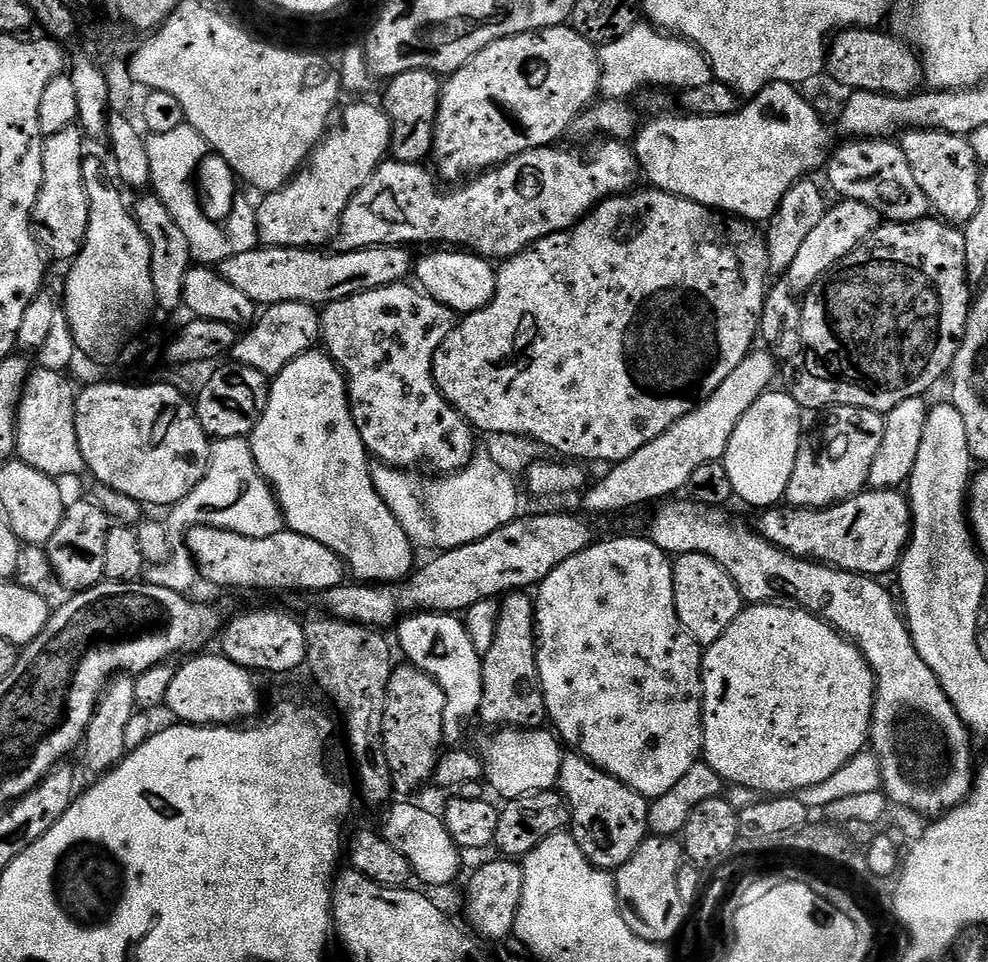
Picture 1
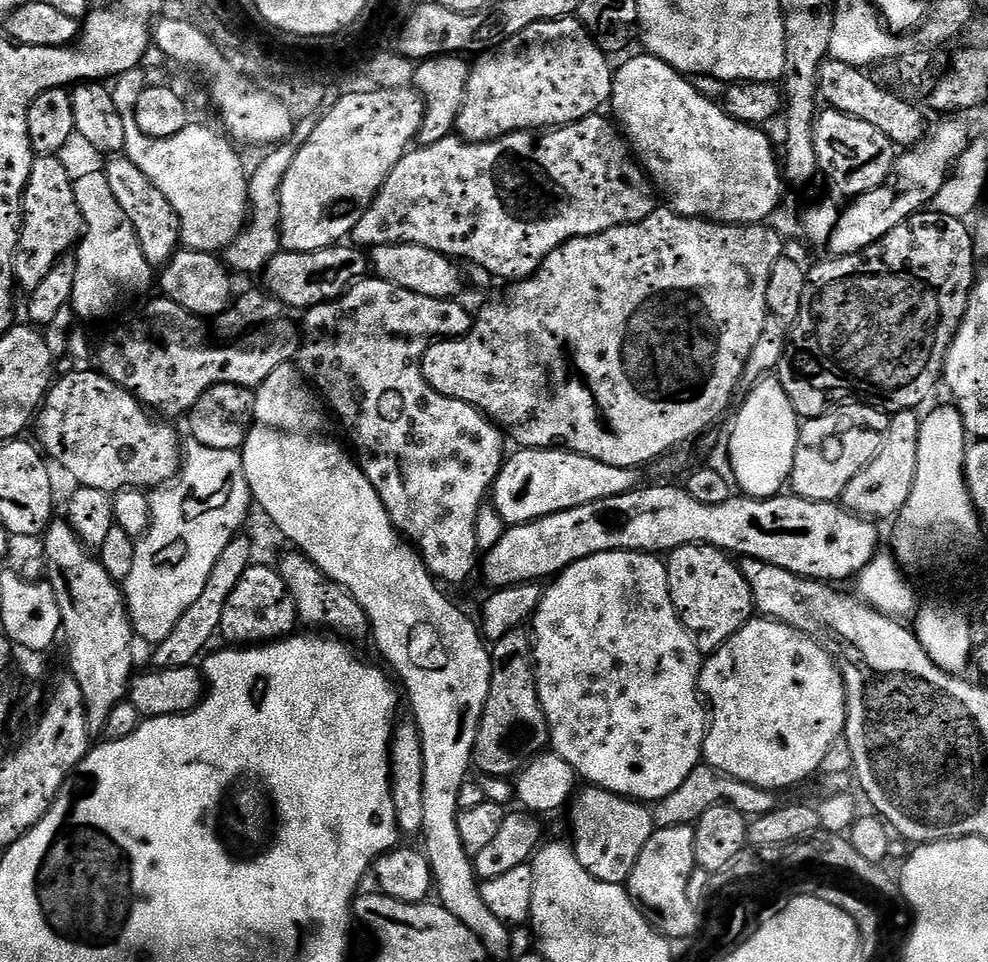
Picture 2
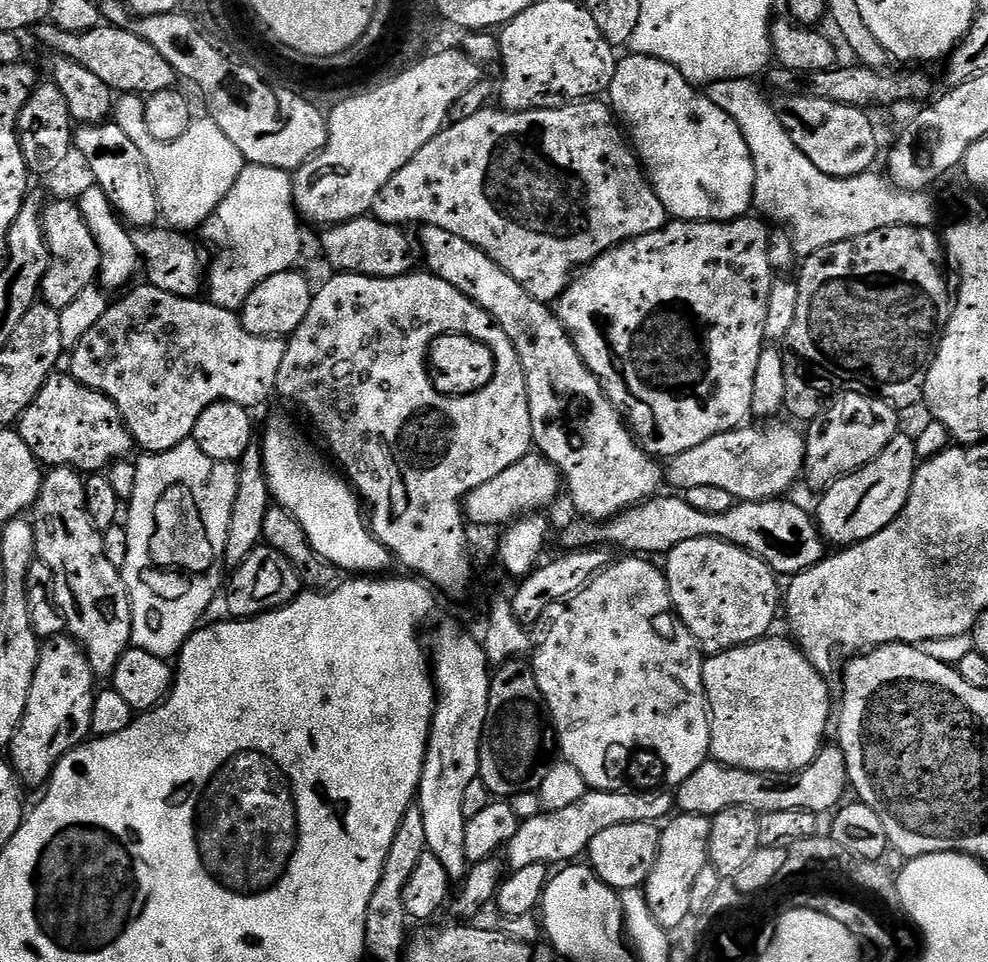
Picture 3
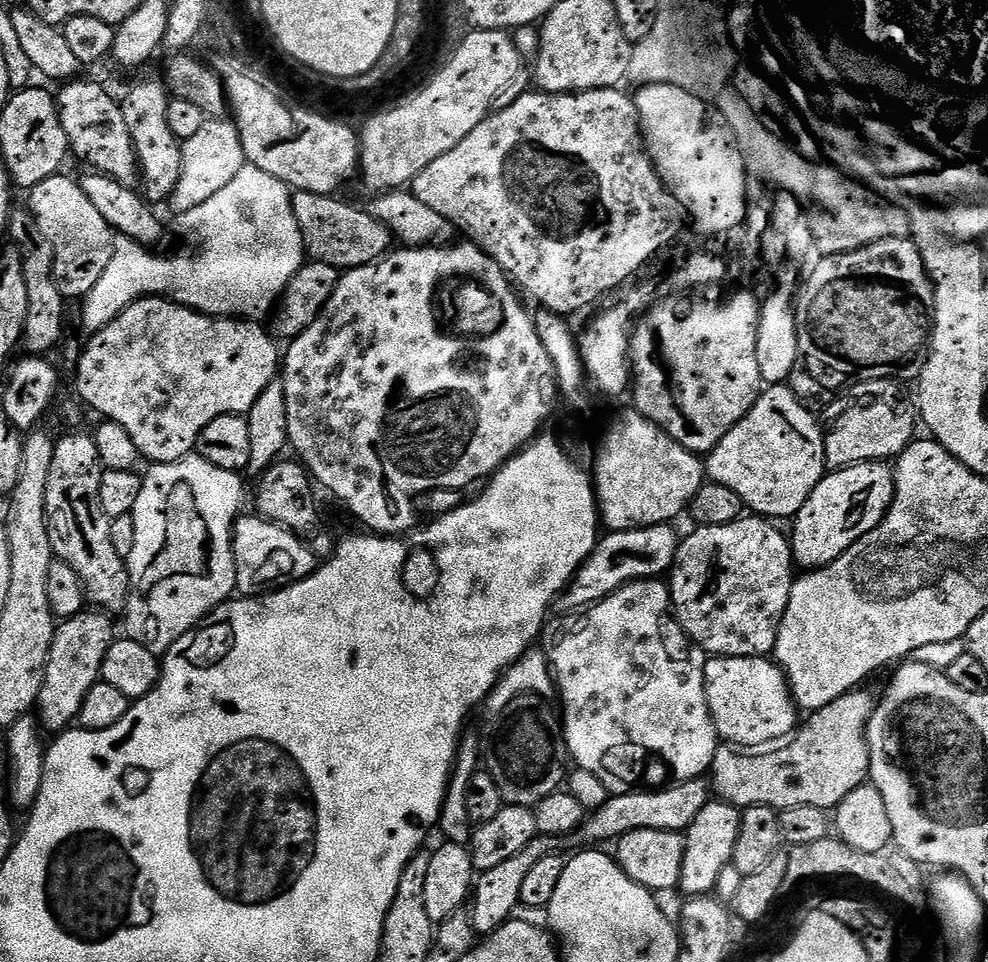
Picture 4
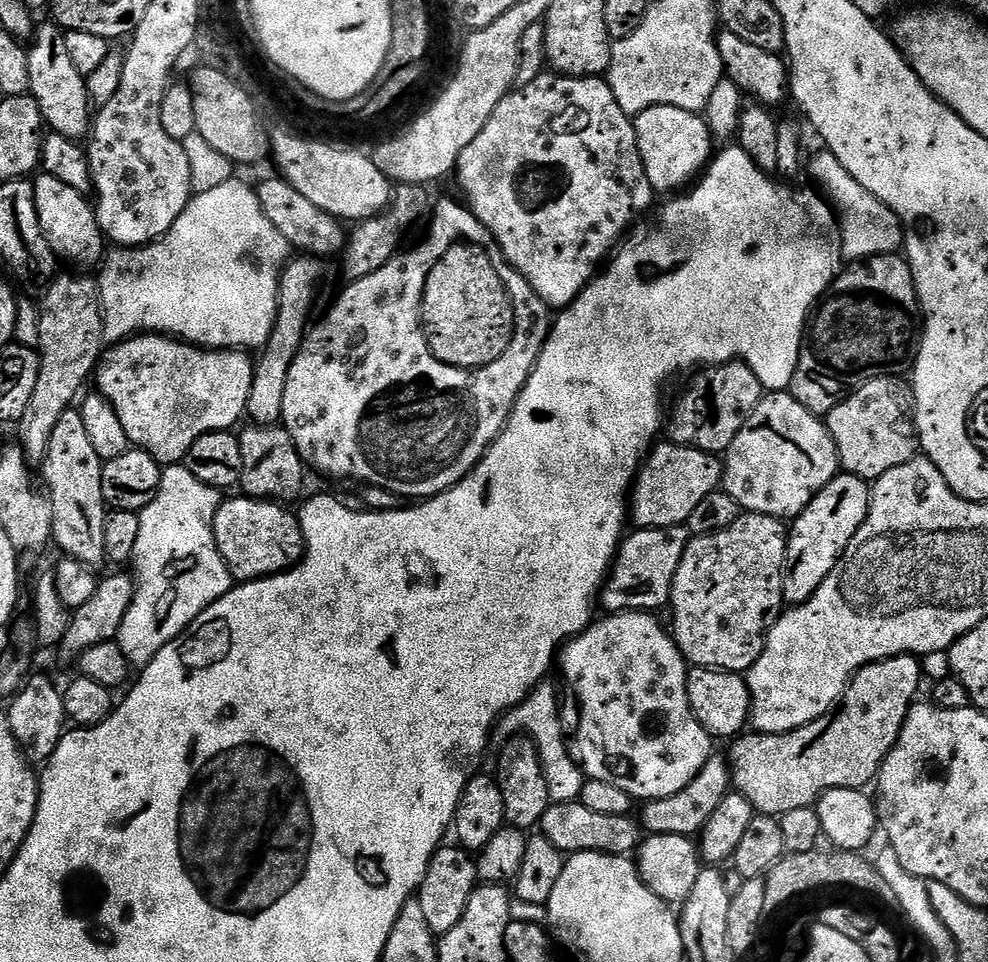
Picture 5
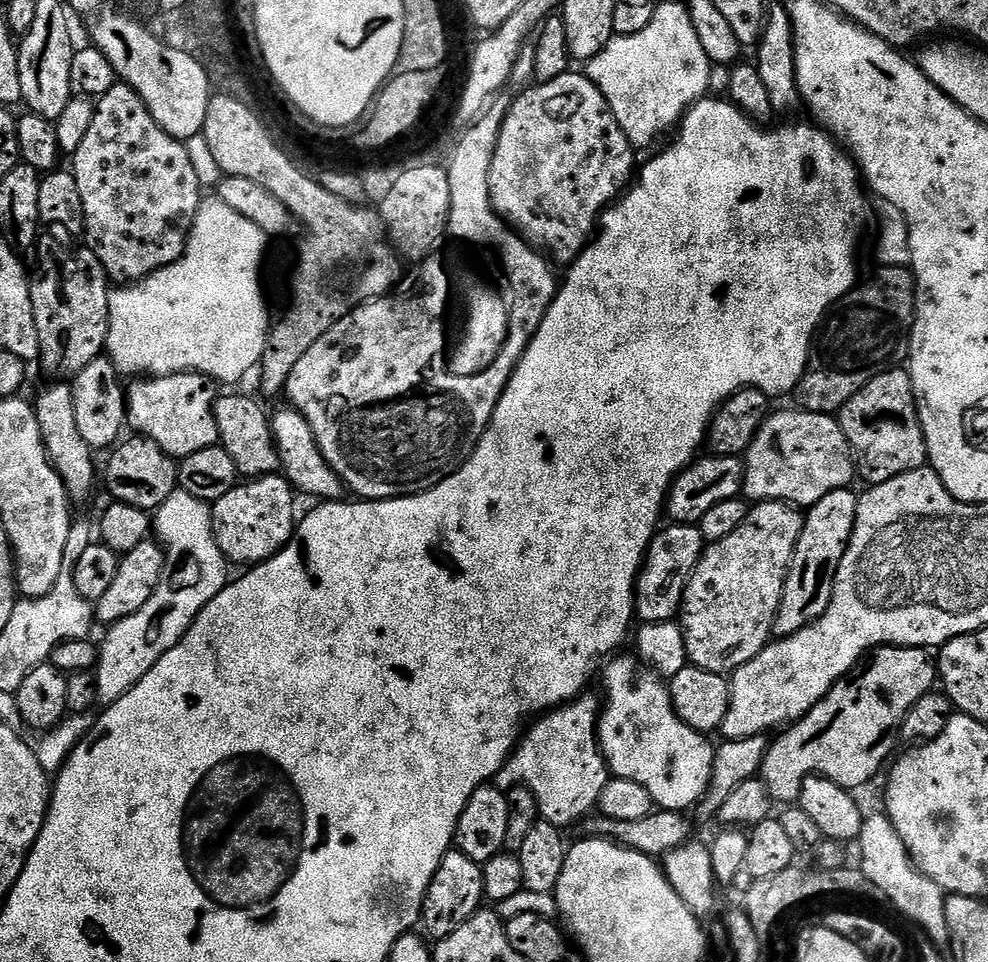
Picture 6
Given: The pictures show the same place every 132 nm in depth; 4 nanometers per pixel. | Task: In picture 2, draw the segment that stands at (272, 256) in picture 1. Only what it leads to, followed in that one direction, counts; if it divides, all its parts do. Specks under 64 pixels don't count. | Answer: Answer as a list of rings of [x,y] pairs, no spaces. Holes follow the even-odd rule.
[[[341,242],[334,248],[323,248],[313,252],[279,251],[262,269],[263,287],[279,298],[285,309],[300,308],[307,310],[336,300],[343,296],[358,280],[365,279],[370,272],[370,260],[364,256],[359,247],[347,248],[347,243]]]

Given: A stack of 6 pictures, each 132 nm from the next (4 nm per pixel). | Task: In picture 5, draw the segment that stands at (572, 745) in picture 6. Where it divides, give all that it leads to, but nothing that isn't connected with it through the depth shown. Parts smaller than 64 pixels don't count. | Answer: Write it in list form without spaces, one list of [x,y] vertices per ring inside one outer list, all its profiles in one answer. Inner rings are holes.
[[[545,678],[517,708],[505,712],[498,728],[499,731],[512,732],[508,734],[523,734],[534,742],[540,755],[542,770],[546,774],[548,799],[552,804],[570,804],[579,801],[586,777],[573,749],[571,752],[567,742],[564,741],[564,724],[560,721],[560,696],[556,693],[555,686],[551,684],[551,679]]]

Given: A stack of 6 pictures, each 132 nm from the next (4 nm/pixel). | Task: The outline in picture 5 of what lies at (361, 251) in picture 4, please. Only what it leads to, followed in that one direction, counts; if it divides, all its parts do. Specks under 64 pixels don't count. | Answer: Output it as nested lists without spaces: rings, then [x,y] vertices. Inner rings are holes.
[[[282,178],[275,179],[262,181],[261,184],[258,184],[256,193],[264,213],[270,218],[270,222],[274,222],[274,226],[278,226],[282,238],[286,238],[293,249],[301,248],[299,251],[309,256],[339,257],[346,248],[345,225],[335,216],[318,210],[314,202],[302,198],[302,194],[298,194],[298,190],[294,190],[294,186],[290,186]]]

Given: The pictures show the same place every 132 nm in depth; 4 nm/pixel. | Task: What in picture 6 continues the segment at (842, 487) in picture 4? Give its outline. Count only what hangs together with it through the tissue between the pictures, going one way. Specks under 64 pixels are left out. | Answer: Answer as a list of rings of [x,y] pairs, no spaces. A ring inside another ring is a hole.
[[[851,487],[834,490],[826,494],[826,498],[819,500],[815,506],[807,509],[804,529],[796,543],[792,565],[788,568],[788,577],[782,590],[782,602],[778,606],[774,629],[777,637],[798,634],[798,630],[818,622],[818,618],[826,614],[826,606],[830,606],[836,571],[842,562],[842,554],[846,554],[846,546],[850,542],[856,521],[858,496],[852,491]]]

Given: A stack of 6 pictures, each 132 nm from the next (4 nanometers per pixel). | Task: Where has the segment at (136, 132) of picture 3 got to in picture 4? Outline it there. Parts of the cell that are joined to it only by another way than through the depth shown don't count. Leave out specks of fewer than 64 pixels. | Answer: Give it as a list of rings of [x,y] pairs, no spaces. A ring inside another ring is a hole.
[[[224,118],[205,119],[202,130],[198,130],[194,138],[183,141],[182,172],[170,197],[173,213],[194,210],[194,206],[202,206],[206,198],[214,198],[214,194],[218,194],[222,186],[227,186],[234,179],[234,174],[238,174],[238,170],[244,168],[245,163],[240,135],[236,133],[235,127]]]

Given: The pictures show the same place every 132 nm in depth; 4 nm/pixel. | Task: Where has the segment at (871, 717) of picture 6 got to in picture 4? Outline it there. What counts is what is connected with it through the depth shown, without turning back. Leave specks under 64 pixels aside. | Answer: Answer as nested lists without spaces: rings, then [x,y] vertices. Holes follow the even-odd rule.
[[[864,691],[842,694],[830,702],[830,706],[822,706],[811,713],[807,717],[808,725],[805,728],[803,725],[775,750],[745,754],[732,746],[717,747],[710,769],[710,788],[715,799],[741,810],[754,806],[777,810],[814,806],[835,810],[846,794],[858,790],[868,780],[868,746],[864,729],[874,707],[874,696]]]

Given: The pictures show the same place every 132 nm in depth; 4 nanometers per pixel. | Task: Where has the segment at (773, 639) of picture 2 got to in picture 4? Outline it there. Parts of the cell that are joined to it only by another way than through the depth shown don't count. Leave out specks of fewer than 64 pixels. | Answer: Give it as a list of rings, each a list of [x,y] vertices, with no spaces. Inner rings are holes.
[[[762,656],[709,659],[704,665],[704,685],[717,737],[737,749],[760,750],[791,737],[797,731],[796,703],[787,690],[783,673],[771,659]]]

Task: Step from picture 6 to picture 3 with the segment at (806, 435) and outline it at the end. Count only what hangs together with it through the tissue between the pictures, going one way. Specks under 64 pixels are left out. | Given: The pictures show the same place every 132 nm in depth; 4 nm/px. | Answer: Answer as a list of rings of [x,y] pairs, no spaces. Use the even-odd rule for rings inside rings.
[[[768,422],[765,428],[741,426],[730,432],[719,432],[714,438],[671,457],[666,464],[669,489],[687,494],[698,486],[719,486],[727,490],[733,501],[775,500],[788,494],[801,479],[804,470],[805,437],[793,426]]]

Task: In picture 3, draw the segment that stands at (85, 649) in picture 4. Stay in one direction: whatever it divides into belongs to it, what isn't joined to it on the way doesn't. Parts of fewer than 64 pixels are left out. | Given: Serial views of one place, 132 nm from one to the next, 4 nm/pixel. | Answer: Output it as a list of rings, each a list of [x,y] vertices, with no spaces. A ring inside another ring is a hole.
[[[61,634],[47,637],[40,645],[38,654],[38,670],[34,670],[34,682],[30,686],[30,698],[26,702],[26,714],[18,726],[18,734],[14,734],[12,747],[8,749],[7,759],[12,761],[14,770],[29,789],[47,785],[52,772],[62,762],[66,754],[79,748],[93,735],[91,716],[98,693],[98,678],[92,672],[90,658],[86,658],[86,650],[73,636]]]

